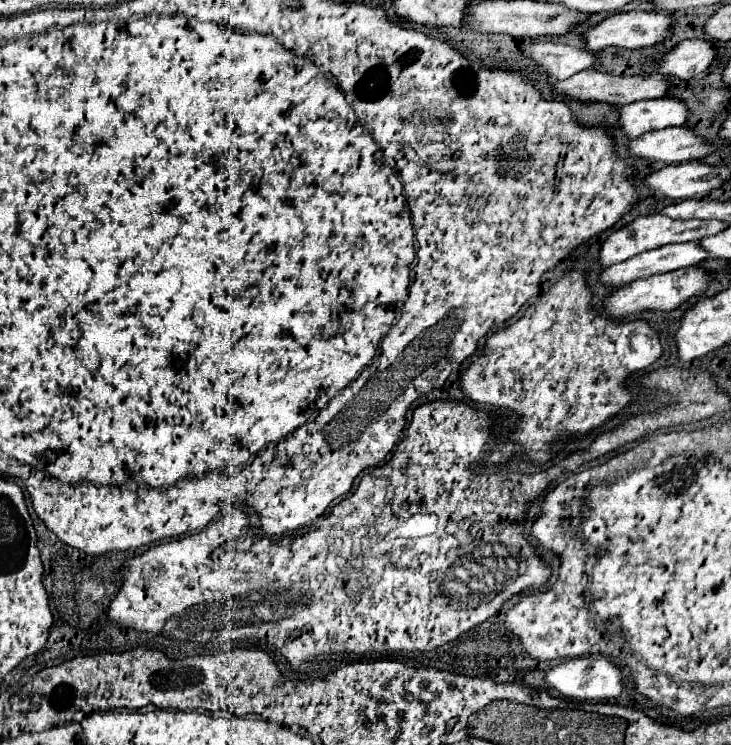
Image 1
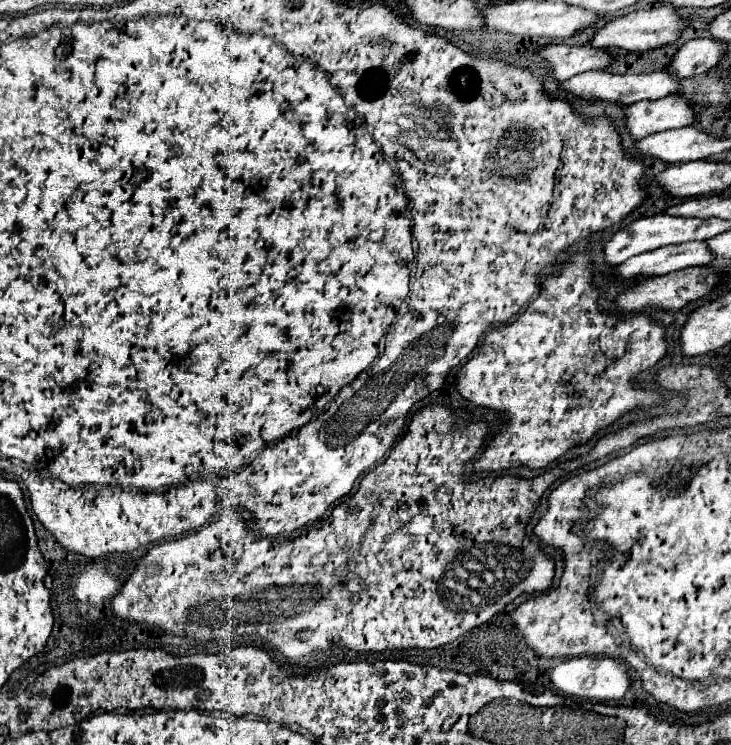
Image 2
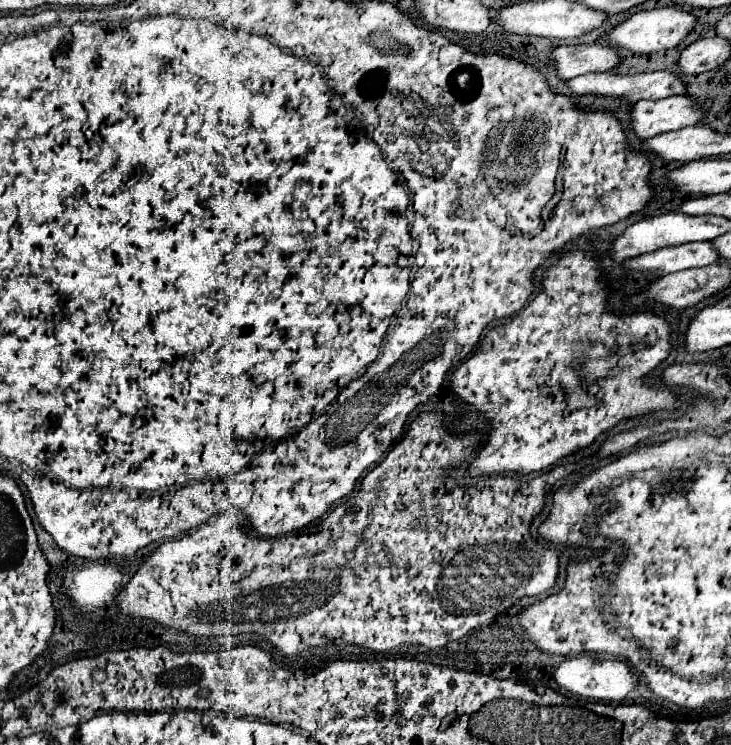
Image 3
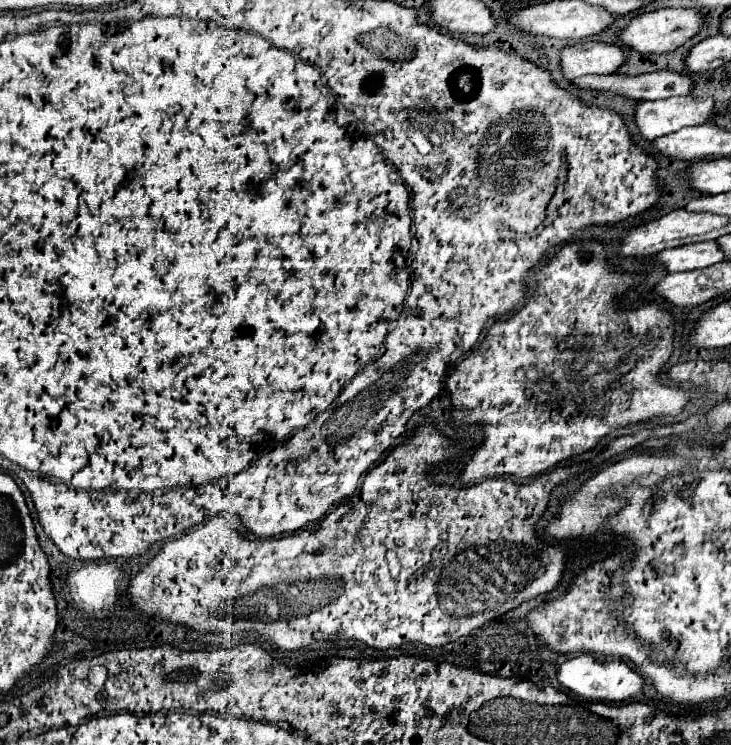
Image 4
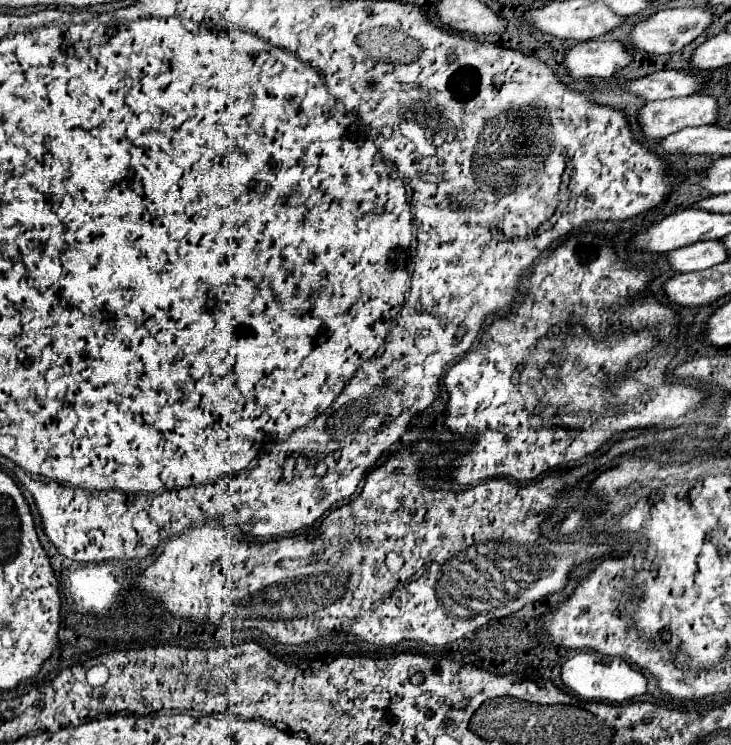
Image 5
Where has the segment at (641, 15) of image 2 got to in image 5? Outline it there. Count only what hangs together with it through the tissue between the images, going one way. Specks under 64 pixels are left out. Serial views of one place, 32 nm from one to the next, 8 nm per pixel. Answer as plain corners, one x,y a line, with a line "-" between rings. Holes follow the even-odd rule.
676,8
676,10
660,10
648,20
636,24
630,32
632,42
642,52
652,54
674,54
680,52
684,46
688,46
692,40
696,40
710,24
714,22
714,12
710,8

